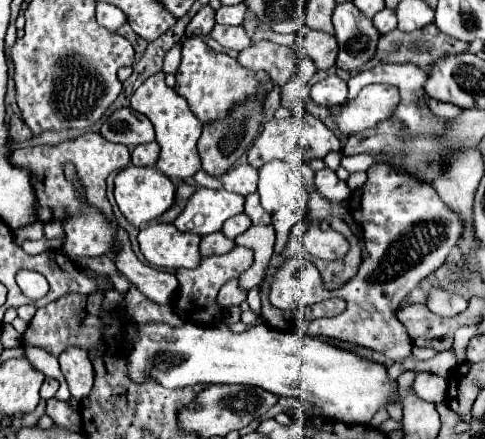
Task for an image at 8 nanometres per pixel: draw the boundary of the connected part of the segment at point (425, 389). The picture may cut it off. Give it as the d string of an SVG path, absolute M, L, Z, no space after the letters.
M417 373L409 391L423 401L441 405L447 401L447 377L433 373Z

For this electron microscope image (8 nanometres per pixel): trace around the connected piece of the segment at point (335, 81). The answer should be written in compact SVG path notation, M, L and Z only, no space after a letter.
M329 75L311 87L311 99L325 107L341 105L347 101L347 83L337 75Z

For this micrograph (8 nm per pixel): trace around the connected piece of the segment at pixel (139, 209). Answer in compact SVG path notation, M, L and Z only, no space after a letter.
M127 165L121 169L115 177L115 201L119 211L125 215L125 219L135 225L143 227L149 221L161 217L175 201L175 185L171 179L167 179L163 173L159 173L155 167L135 167Z

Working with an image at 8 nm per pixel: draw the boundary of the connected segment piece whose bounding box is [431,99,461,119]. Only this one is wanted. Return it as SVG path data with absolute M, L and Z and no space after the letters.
M431 99L431 109L435 109L435 113L439 113L443 117L449 117L449 119L455 119L461 113L459 107L455 107L451 103L439 103L435 99Z

